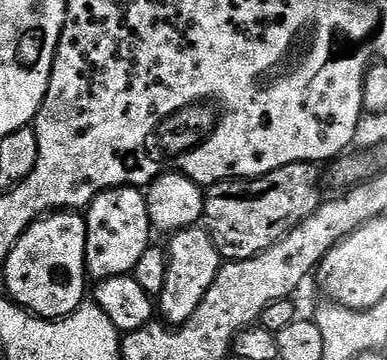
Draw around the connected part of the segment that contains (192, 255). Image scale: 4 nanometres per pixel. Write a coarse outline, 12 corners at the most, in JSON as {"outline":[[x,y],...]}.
{"outline":[[204,226],[172,232],[159,315],[181,327],[222,257]]}

